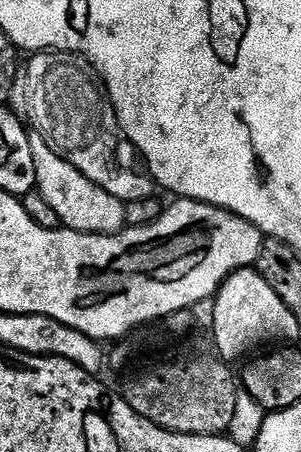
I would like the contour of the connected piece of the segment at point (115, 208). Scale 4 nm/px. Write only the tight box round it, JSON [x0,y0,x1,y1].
[30,134,126,234]

